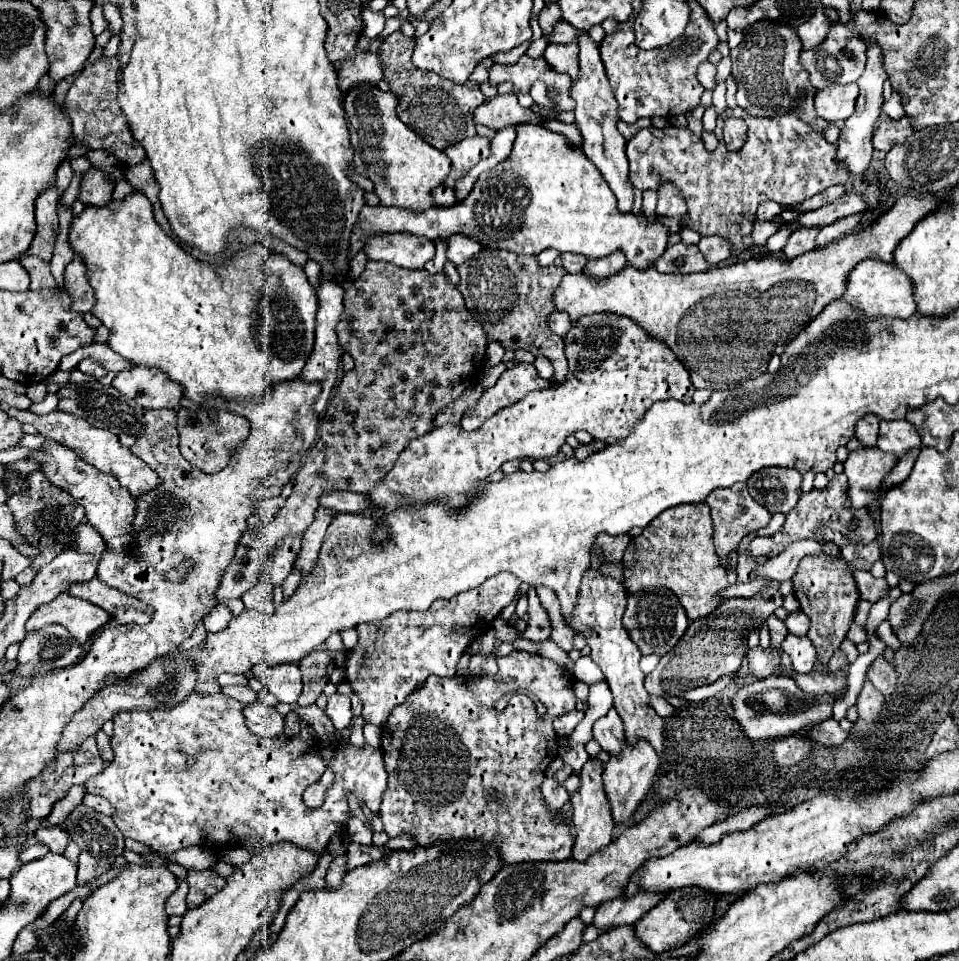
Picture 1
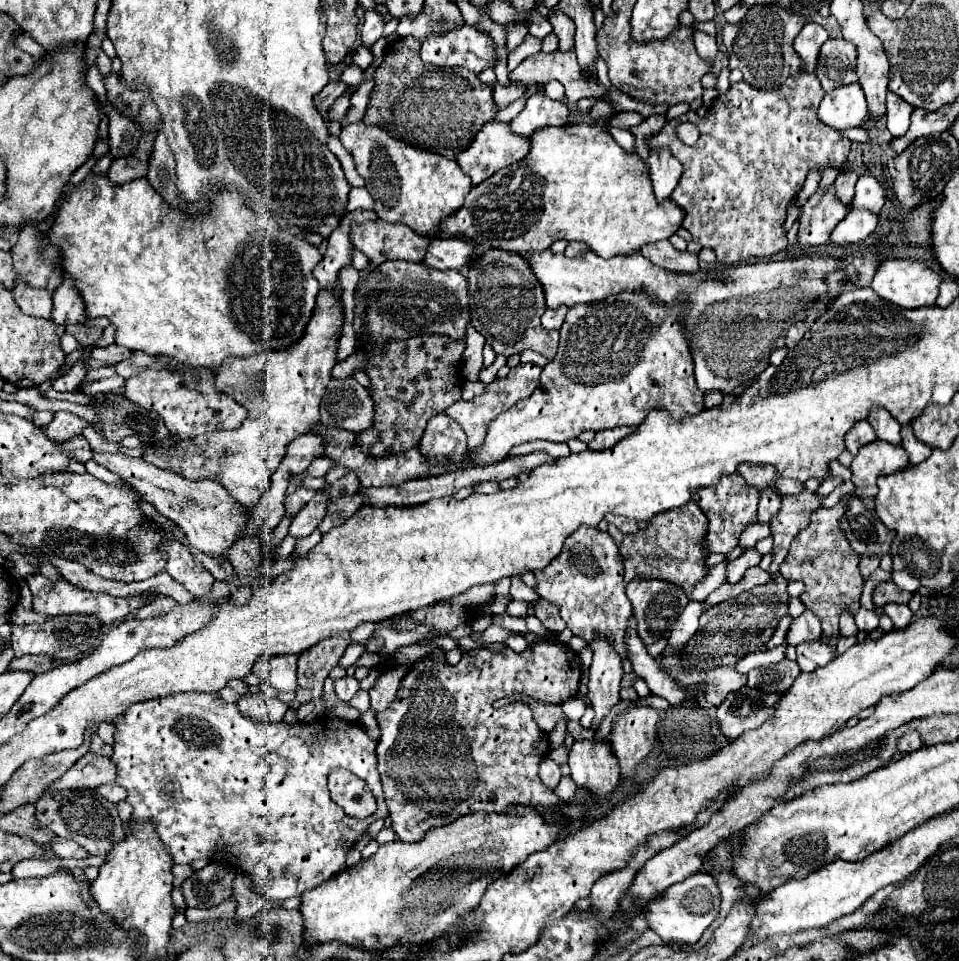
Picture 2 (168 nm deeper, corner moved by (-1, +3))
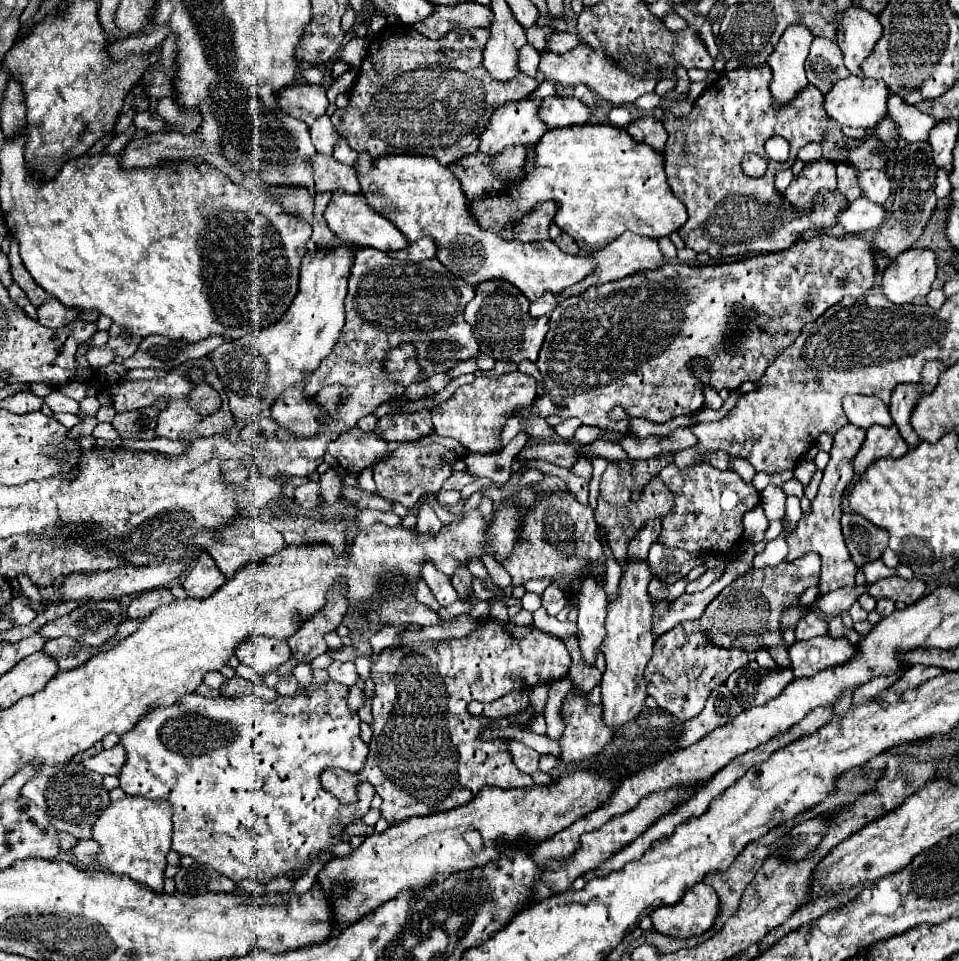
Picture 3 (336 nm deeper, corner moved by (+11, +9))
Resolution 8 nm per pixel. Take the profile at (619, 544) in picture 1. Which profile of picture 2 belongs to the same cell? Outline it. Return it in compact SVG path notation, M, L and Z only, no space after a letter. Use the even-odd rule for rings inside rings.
M608 515L606 519L608 519L608 523L616 523L620 527L620 531L624 531L624 533L638 529L638 523L632 521L632 519L620 519L620 517L614 517L614 515Z

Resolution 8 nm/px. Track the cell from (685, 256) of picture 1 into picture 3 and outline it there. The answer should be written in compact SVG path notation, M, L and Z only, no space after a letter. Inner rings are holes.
M632 231L622 233L616 241L606 245L602 251L592 253L592 257L596 257L596 273L592 273L592 277L586 277L580 285L574 285L572 289L566 289L564 295L560 295L562 299L570 297L570 295L576 295L576 293L582 293L590 285L604 285L604 283L610 283L610 281L618 281L618 279L622 279L626 275L634 275L642 269L658 269L664 263L664 255L658 247L658 241L652 239L652 237L640 237Z

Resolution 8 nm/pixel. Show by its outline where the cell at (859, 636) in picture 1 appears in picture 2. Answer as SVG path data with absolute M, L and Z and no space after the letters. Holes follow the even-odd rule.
M860 607L856 613L856 625L860 631L874 631L874 629L878 629L878 617L874 611Z

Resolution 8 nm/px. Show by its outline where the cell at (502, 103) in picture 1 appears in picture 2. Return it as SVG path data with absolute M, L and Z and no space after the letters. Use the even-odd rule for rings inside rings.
M498 81L494 83L494 101L498 105L498 109L508 107L512 101L516 101L522 93L526 91L524 83L508 83L508 85L500 85Z

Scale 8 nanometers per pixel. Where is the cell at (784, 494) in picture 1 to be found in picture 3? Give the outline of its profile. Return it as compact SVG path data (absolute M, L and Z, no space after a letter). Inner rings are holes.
M716 451L716 453L712 453L712 457L708 457L708 463L726 471L726 469L730 469L730 455L722 453L722 451Z

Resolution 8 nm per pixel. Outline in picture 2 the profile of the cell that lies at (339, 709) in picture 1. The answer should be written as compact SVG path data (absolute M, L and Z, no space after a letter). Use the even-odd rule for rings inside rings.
M342 677L342 679L334 681L334 689L336 689L338 699L348 703L356 695L356 691L360 689L360 683L358 683L356 677Z

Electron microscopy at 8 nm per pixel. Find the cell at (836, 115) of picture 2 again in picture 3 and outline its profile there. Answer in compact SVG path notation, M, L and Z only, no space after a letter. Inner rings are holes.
M854 75L840 79L826 95L824 95L824 111L830 119L838 121L846 127L864 127L872 129L878 121L886 117L886 101L888 101L888 87L876 79L858 79Z

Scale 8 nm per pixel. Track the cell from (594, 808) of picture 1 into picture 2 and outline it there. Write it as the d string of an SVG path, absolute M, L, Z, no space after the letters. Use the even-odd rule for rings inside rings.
M574 739L568 765L576 785L588 787L600 801L618 785L620 767L606 739Z

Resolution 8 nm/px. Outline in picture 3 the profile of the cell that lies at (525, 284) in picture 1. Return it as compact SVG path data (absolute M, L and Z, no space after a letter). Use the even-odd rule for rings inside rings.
M506 281L478 283L474 299L464 309L464 319L474 329L480 353L502 361L514 361L514 363L522 359L536 361L542 341L548 333L548 319L530 317L528 307L530 307L530 301L512 283L506 283Z

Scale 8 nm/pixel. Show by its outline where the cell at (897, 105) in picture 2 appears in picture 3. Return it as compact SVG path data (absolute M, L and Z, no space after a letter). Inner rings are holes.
M890 95L888 99L888 117L898 123L898 135L906 143L926 141L932 125L936 125L930 115L918 111L914 105L906 105L896 95Z

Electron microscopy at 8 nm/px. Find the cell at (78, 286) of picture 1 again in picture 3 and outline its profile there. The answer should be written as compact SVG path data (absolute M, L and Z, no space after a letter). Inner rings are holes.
M50 297L48 301L44 301L40 307L38 307L38 321L44 325L44 327L64 327L68 323L72 323L74 319L78 317L78 311L76 309L68 309L64 307L58 299Z

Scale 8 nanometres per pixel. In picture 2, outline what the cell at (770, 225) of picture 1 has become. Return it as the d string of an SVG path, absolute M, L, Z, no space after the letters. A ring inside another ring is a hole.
M810 172L808 174L803 186L804 188L796 200L796 205L800 210L802 210L807 199L817 191L821 178L822 176L818 172Z

